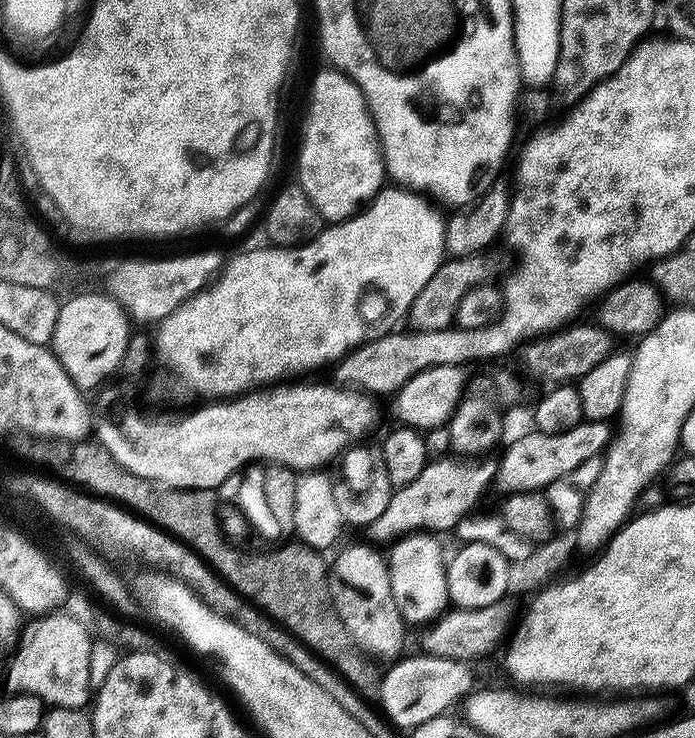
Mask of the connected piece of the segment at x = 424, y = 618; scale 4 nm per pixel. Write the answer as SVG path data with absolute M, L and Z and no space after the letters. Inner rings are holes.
M419 530L407 533L387 549L386 559L390 570L390 590L405 625L427 625L444 615L449 607L448 566L446 552L435 535Z

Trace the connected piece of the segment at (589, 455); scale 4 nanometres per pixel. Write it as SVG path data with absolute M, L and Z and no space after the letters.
M584 420L574 426L574 430L566 430L566 434L529 430L509 446L503 459L499 459L495 487L500 487L504 494L547 490L556 480L563 479L584 465L591 465L592 459L596 455L599 457L613 439L613 425L606 420Z

